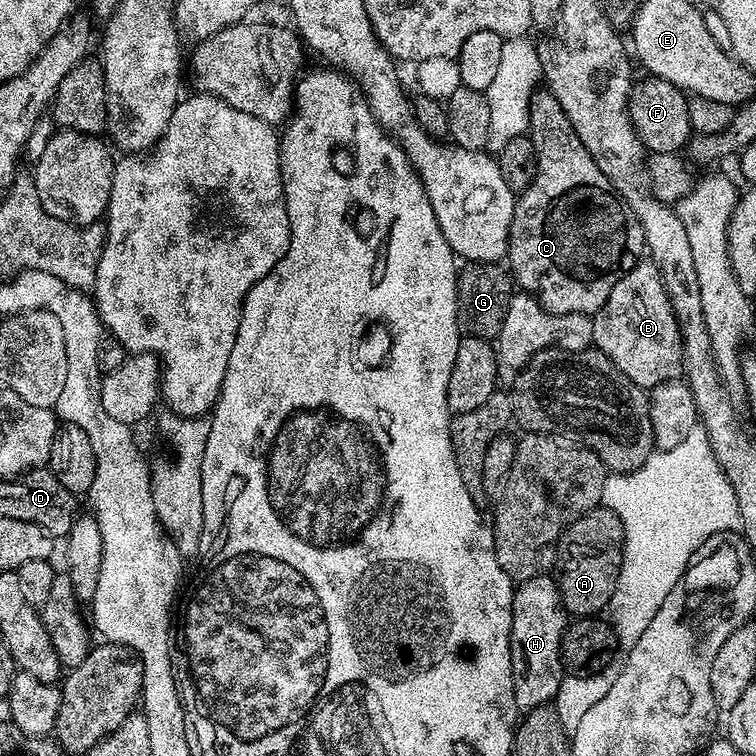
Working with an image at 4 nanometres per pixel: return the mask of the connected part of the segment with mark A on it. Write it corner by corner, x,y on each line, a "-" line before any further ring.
595,512
580,520
559,547
555,591
560,593
565,609
576,618
592,618
607,609
612,602
618,566
622,562
624,530
615,512

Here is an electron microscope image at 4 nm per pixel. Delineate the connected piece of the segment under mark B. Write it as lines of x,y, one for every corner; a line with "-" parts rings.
641,259
618,282
614,282
614,290
610,290
610,298
592,316
594,326
594,338
592,343
597,352
606,354
610,362
630,382
634,382
640,388
651,390
671,380
681,379
684,371
684,343
680,337
680,327
676,321
674,310
670,306
670,298
666,294
666,286
662,282
662,274
658,266
651,259

